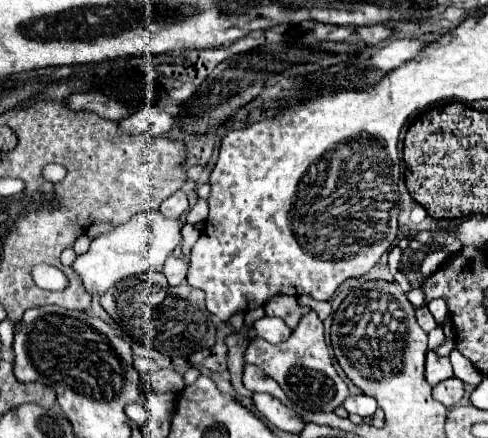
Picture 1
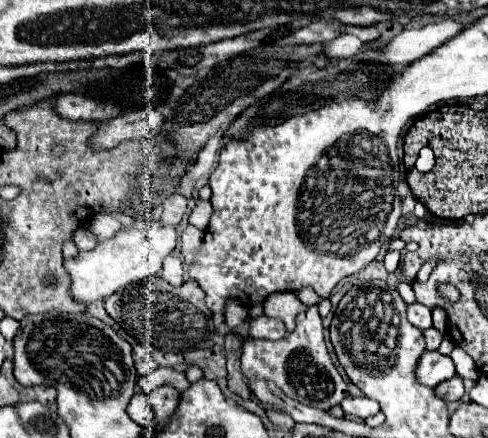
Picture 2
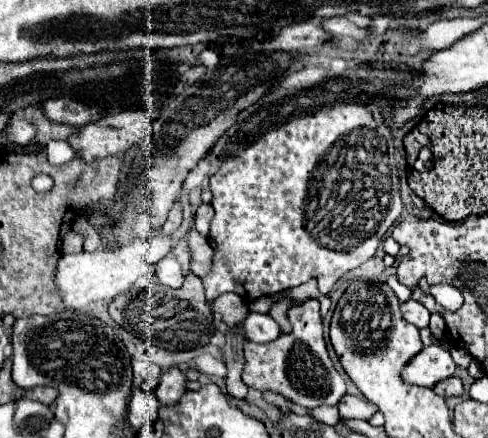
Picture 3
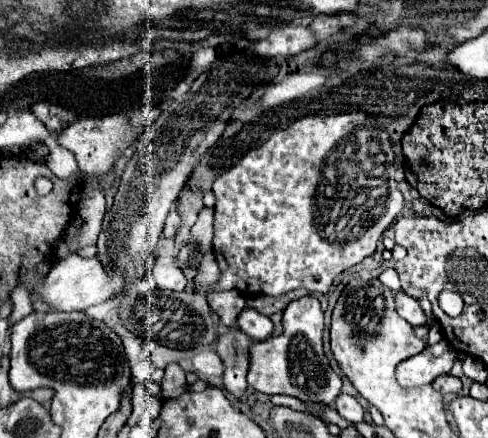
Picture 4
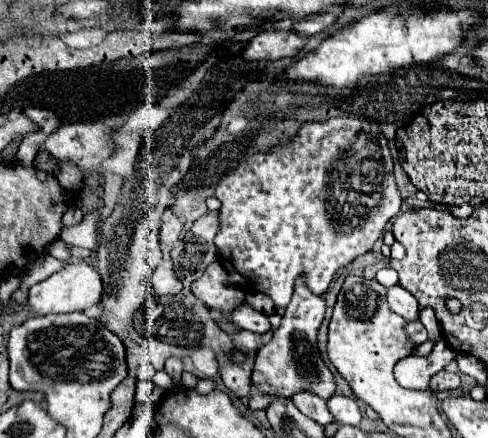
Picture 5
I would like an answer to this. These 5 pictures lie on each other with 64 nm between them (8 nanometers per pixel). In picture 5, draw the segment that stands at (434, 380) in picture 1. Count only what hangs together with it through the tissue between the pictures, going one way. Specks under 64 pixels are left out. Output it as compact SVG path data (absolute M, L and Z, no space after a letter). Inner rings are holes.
M438 342L434 346L434 352L428 358L420 356L406 356L396 362L394 366L394 376L400 386L410 388L410 390L426 390L430 378L444 370L450 360L454 360L456 352L454 348L448 346L448 342Z

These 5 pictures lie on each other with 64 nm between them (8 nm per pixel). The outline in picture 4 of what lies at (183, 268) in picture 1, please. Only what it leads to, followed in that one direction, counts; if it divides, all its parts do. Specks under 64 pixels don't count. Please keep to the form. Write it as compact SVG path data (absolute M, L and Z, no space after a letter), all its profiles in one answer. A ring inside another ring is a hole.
M158 256L152 274L160 290L182 290L186 286L186 278L172 256Z

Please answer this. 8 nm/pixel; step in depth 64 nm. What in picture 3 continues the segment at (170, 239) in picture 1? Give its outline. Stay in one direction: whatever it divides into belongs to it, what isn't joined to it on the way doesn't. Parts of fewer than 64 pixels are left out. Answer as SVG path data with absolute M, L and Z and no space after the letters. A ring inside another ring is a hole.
M156 234L150 240L134 240L120 250L96 250L92 254L78 252L78 254L62 254L58 268L56 268L56 290L64 302L66 310L82 312L92 302L104 300L112 302L118 294L130 290L130 286L144 276L156 274L156 264L170 252L172 242L168 236Z

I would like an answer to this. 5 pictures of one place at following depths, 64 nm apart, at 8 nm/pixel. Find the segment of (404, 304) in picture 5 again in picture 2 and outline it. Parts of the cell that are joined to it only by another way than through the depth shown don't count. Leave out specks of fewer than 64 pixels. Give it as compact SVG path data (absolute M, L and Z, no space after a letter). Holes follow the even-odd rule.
M418 302L408 304L406 314L408 314L408 322L414 324L416 328L420 328L420 330L426 330L426 328L432 326L432 314L430 314L430 310L426 306L418 304Z

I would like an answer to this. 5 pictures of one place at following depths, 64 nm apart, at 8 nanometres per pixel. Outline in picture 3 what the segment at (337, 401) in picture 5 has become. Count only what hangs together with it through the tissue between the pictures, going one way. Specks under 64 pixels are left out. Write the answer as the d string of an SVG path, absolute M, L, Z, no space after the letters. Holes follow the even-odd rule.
M346 394L338 402L338 410L340 410L342 418L362 418L362 420L368 420L376 412L376 406L366 402L366 400L362 400L362 398Z

